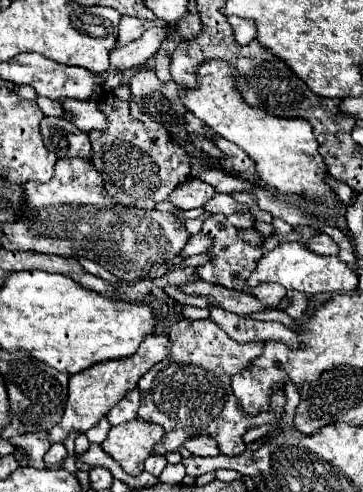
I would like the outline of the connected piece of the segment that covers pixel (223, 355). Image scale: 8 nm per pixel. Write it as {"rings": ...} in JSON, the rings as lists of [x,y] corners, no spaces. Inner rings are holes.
{"rings":[[[210,318],[206,320],[178,320],[170,328],[170,340],[174,342],[168,358],[154,364],[138,382],[140,386],[140,410],[138,416],[146,422],[154,422],[166,428],[164,440],[156,446],[156,454],[166,454],[178,450],[188,438],[212,436],[222,454],[236,456],[246,450],[244,434],[254,426],[278,424],[284,414],[286,394],[274,392],[270,396],[270,408],[258,412],[258,416],[248,416],[242,412],[242,404],[230,388],[234,374],[254,366],[254,360],[262,352],[262,342],[238,344],[224,330],[220,330]]]}

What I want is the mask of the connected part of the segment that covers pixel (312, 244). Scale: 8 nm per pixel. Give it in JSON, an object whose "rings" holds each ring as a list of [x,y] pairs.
{"rings":[[[316,232],[306,240],[306,246],[316,254],[338,254],[338,246],[324,232]]]}

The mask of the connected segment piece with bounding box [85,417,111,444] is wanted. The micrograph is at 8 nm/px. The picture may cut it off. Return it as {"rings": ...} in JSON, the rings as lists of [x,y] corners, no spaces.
{"rings":[[[104,417],[96,426],[86,431],[85,435],[90,443],[101,444],[106,439],[110,428],[107,418]]]}

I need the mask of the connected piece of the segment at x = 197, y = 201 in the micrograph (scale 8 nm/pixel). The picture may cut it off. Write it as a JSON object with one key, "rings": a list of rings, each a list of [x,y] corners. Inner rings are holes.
{"rings":[[[192,178],[190,182],[186,182],[182,188],[176,188],[168,198],[170,202],[174,202],[178,208],[182,210],[190,210],[190,208],[198,208],[198,206],[204,206],[206,200],[210,200],[212,196],[216,194],[216,188],[198,180],[198,178]]]}

